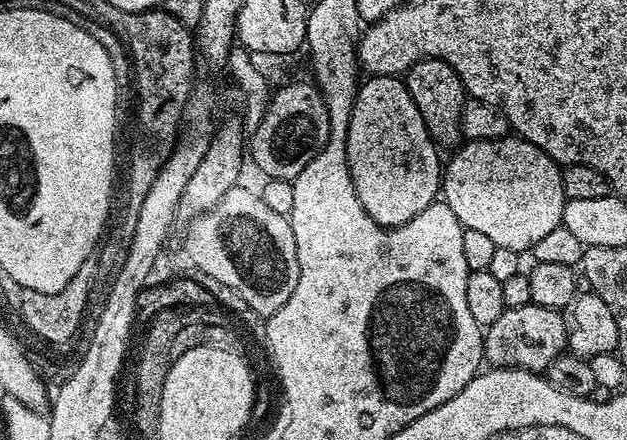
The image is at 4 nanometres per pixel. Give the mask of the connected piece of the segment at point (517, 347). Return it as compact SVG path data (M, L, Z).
M533 303L505 309L496 323L485 326L482 352L494 367L517 367L529 373L545 374L554 360L567 352L567 318L552 307Z

